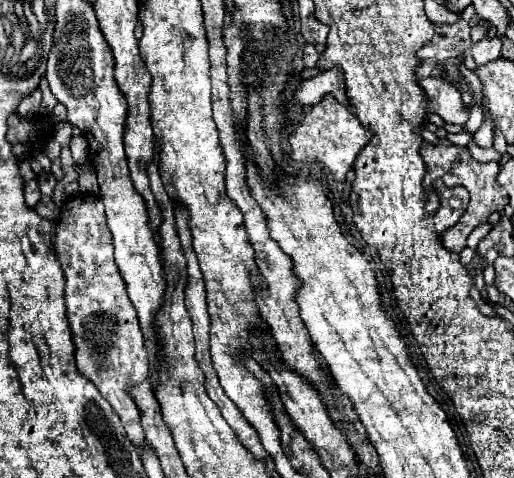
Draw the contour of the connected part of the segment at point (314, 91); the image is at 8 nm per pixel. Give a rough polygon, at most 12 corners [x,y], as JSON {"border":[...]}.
{"border":[[330,68],[302,82],[296,98],[304,106],[332,94],[350,106],[344,72]]}

